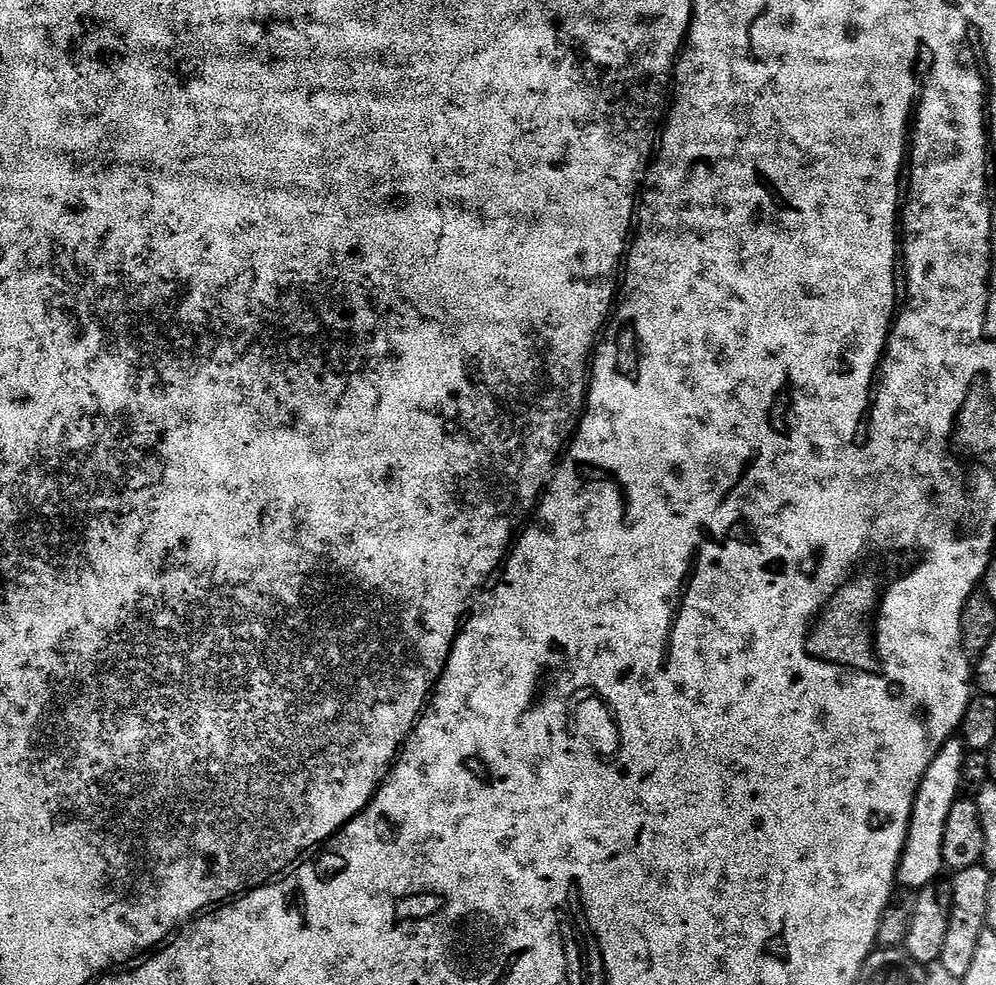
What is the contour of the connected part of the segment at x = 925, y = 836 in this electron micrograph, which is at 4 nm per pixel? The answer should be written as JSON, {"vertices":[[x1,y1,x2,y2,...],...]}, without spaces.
{"vertices":[[959,738,947,740,930,762,930,770,926,770,922,778,912,807,912,821,904,843,904,855,896,867,896,879,901,889,904,887,904,890,919,890,928,884,935,884,941,879,940,872,945,871,942,834,946,831,946,817,950,814,950,806,954,806,954,802,961,795,962,762,965,755,963,740]]}

